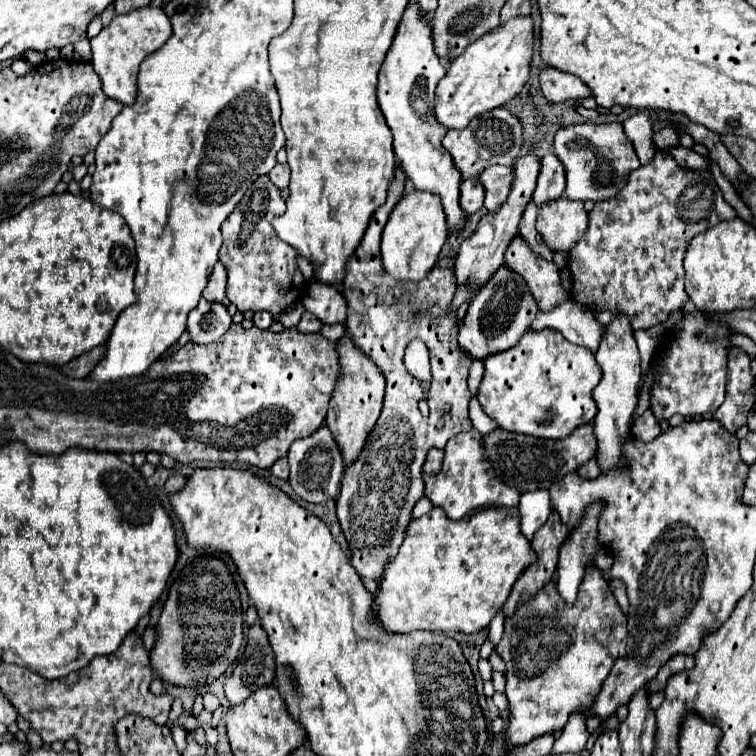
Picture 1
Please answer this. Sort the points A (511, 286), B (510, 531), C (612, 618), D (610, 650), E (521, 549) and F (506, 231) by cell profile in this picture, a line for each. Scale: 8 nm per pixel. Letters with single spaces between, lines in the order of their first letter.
A
B E
C D
F

